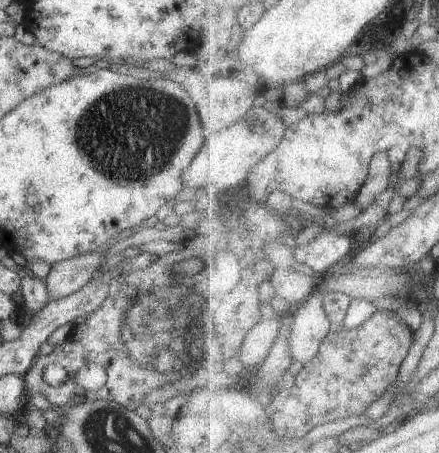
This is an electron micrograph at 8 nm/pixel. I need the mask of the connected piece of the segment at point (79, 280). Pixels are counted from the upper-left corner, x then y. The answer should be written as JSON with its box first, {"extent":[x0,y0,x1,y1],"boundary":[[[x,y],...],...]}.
{"extent":[45,252,105,300],"boundary":[[[90,252],[51,264],[45,282],[49,299],[57,300],[80,291],[102,266],[105,252]]]}

